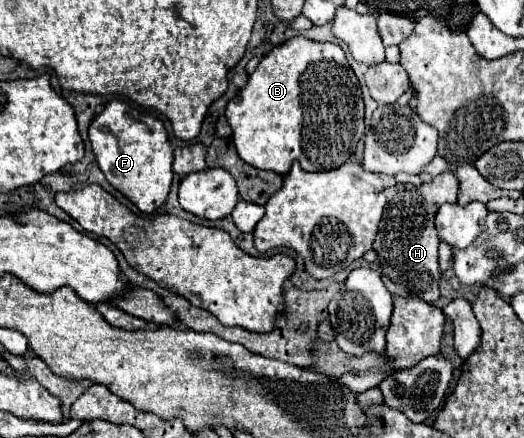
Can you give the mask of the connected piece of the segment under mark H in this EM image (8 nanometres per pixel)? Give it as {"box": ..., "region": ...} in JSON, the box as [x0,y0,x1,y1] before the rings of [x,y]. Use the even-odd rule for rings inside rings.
{"box":[374,170,458,302],"region":[[[448,170],[418,188],[392,186],[386,188],[384,194],[388,202],[384,206],[380,230],[374,240],[374,250],[382,266],[382,274],[386,274],[396,284],[404,284],[408,292],[414,292],[414,296],[426,302],[436,302],[440,298],[438,282],[442,272],[438,266],[438,236],[434,228],[434,214],[444,202],[456,202],[458,180],[454,172]]]}

